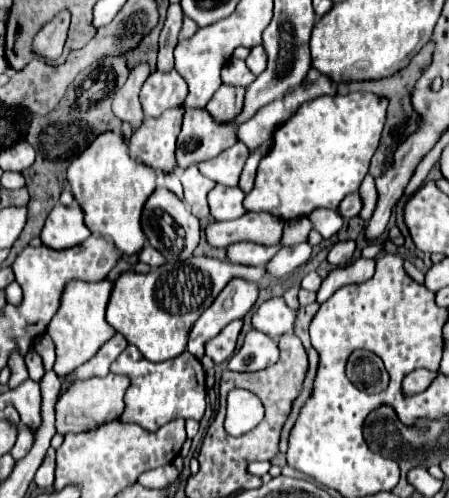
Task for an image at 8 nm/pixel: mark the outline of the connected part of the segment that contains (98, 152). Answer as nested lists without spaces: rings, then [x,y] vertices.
[[[102,133],[88,149],[70,161],[70,191],[84,211],[84,223],[92,233],[104,235],[126,255],[138,255],[146,245],[140,215],[148,195],[156,189],[156,171],[128,155],[128,143],[120,133]]]

